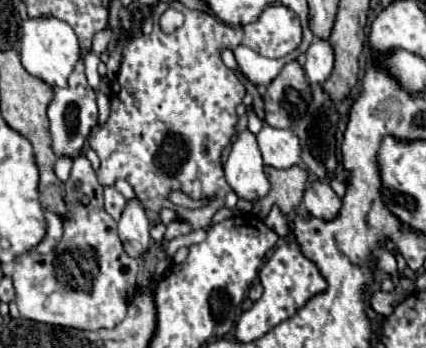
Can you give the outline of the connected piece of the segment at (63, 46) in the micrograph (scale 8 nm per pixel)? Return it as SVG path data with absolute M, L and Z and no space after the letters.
M28 18L22 22L22 66L28 74L46 82L48 86L64 88L68 84L68 76L72 74L76 62L80 60L82 48L74 30L56 18Z

